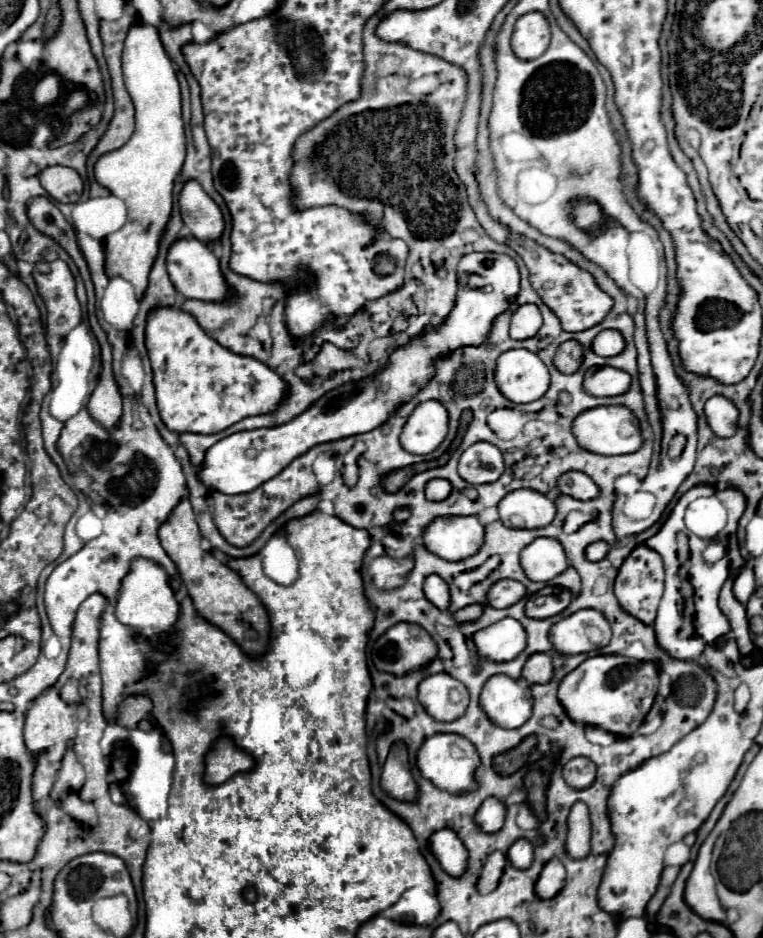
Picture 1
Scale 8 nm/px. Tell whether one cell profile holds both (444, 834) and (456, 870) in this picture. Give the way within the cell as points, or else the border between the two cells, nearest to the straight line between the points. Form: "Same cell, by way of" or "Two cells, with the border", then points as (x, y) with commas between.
Same cell, by way of (449, 852)

